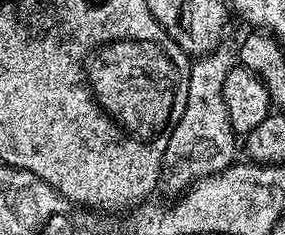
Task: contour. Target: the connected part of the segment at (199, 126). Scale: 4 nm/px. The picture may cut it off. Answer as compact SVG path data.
M222 44L210 53L200 55L189 69L187 84L187 108L167 140L167 152L163 167L163 190L169 196L176 196L189 189L200 178L212 174L222 174L234 165L237 154L238 135L233 132L229 119L229 106L223 96L223 84L227 84L227 74L237 64L236 49Z

